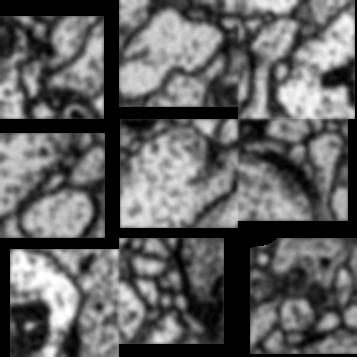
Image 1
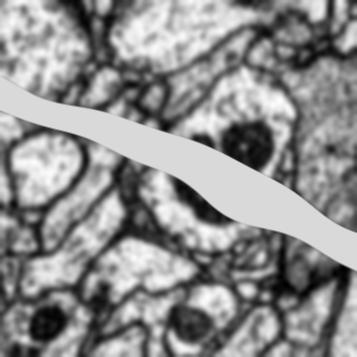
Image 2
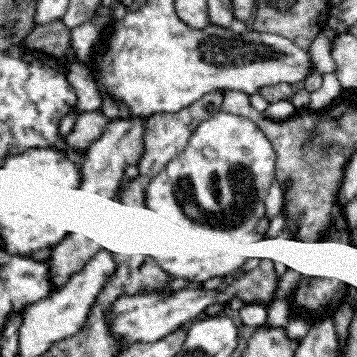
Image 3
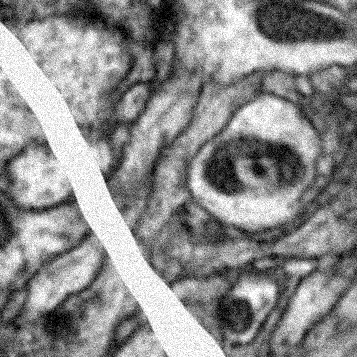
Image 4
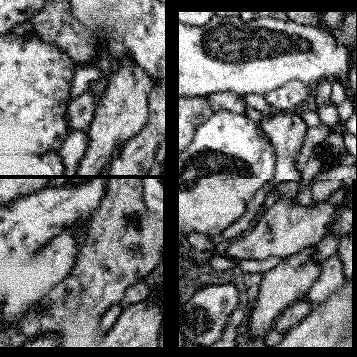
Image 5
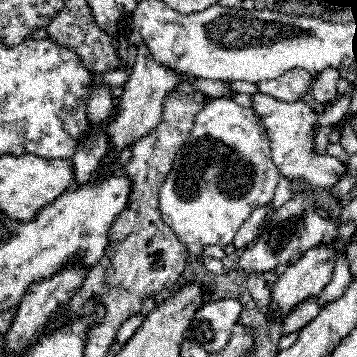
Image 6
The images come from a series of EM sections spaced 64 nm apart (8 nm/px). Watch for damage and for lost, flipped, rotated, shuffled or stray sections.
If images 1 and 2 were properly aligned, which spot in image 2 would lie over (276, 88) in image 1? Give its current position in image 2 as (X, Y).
(134, 180)

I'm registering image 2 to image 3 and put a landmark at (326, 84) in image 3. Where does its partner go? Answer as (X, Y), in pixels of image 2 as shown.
(351, 32)

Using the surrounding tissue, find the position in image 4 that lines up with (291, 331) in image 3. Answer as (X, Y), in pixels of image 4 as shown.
(334, 280)

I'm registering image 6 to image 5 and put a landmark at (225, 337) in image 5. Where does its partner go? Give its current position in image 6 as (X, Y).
(230, 348)

